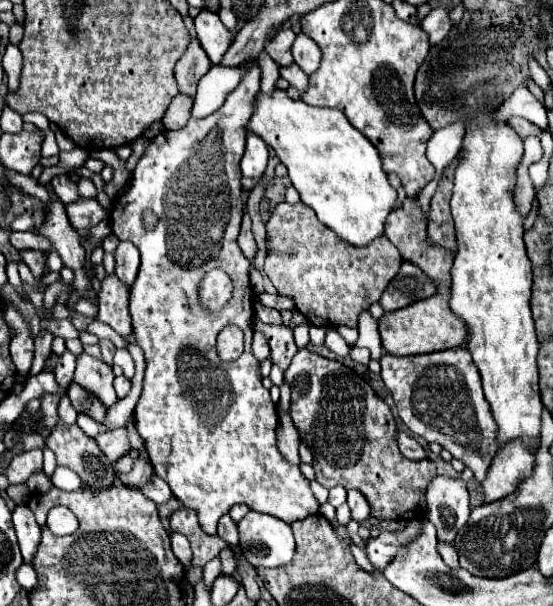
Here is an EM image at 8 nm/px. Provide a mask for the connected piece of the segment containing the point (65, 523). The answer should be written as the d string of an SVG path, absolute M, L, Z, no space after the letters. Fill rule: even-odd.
M64 506L52 508L47 516L47 527L58 536L74 533L78 529L78 520L75 515Z

